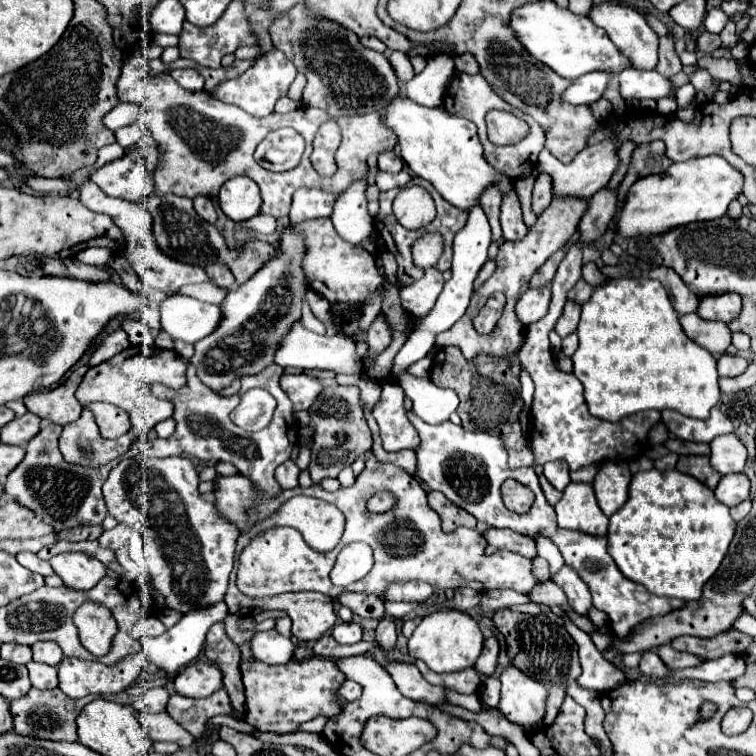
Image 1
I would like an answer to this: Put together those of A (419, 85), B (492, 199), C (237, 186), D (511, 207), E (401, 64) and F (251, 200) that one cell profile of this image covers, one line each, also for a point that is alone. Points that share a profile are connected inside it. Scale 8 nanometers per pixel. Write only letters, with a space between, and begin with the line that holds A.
A
B
C F
D
E

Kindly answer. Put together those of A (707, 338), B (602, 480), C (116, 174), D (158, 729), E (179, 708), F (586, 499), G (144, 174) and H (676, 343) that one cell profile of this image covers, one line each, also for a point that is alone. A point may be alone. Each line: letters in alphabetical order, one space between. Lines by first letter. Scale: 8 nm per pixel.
A
B
C G
D
E
F
H

